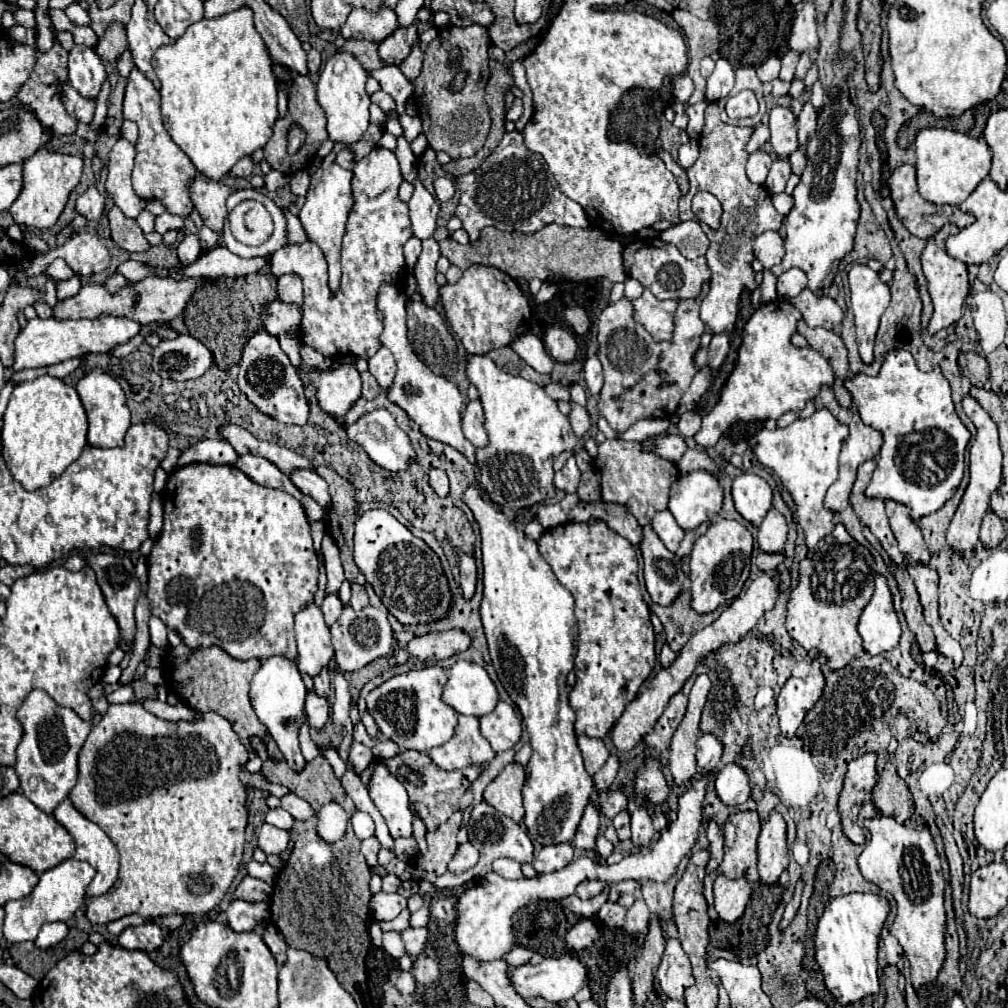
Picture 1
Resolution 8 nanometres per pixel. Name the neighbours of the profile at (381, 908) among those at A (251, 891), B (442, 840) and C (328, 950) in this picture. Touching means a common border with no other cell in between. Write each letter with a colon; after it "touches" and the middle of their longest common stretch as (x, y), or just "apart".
A: apart
B: apart
C: touches (370, 908)

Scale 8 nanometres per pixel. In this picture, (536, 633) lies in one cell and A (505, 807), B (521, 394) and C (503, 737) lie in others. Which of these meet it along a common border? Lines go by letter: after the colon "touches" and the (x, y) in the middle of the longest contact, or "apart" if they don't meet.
A: touches (521, 795)
B: touches (500, 507)
C: touches (519, 715)

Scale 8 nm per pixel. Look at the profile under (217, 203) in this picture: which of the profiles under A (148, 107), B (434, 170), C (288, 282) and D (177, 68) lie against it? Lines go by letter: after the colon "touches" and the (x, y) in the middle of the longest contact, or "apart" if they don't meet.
A: touches (188, 192)
B: apart
C: apart
D: touches (213, 180)

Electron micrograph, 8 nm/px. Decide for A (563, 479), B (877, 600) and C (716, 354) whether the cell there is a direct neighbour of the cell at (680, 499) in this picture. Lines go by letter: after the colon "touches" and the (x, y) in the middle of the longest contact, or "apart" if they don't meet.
A: apart
B: apart
C: apart

